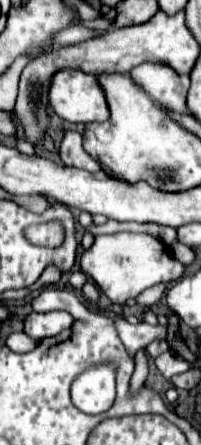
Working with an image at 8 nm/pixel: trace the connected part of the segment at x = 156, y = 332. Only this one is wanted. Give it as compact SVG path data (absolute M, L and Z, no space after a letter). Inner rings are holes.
M114 317L112 321L118 331L120 341L124 341L130 355L134 355L138 349L142 349L144 345L148 345L156 339L166 339L166 327L162 327L162 325L152 327L142 321L138 325L130 325L124 317Z

